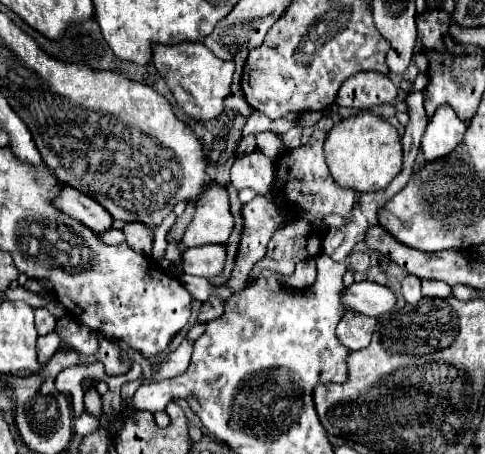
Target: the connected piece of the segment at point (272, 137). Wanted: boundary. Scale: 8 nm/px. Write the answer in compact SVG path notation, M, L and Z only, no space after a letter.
M260 133L260 135L256 135L256 139L258 139L258 149L262 151L266 157L276 159L276 157L280 157L280 153L286 151L284 143L278 139L276 133Z

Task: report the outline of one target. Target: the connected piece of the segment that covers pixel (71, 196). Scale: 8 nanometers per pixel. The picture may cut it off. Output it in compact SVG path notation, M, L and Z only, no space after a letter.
M64 187L64 191L56 197L54 203L58 209L62 209L70 217L82 221L84 225L88 225L96 233L104 233L112 227L112 221L114 221L112 215L108 215L106 209L98 201L80 193L78 189Z

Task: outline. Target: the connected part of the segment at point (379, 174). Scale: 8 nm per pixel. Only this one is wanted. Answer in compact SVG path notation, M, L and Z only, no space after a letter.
M370 113L338 121L326 137L324 151L336 183L342 187L350 187L358 193L386 189L402 169L402 143L396 127Z

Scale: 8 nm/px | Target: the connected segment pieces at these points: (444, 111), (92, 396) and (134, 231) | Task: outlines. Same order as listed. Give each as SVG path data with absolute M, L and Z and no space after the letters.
M440 105L430 117L428 127L422 137L422 151L426 161L440 159L456 149L462 141L466 125L456 117L456 111L450 105Z
M92 387L90 391L86 391L84 403L86 403L86 411L100 419L100 415L102 415L102 409L100 409L100 395L98 395L98 391L96 391L94 387Z
M126 223L124 233L126 233L126 243L128 243L134 251L150 257L152 239L154 239L154 229L150 229L150 227L142 225L142 223Z

